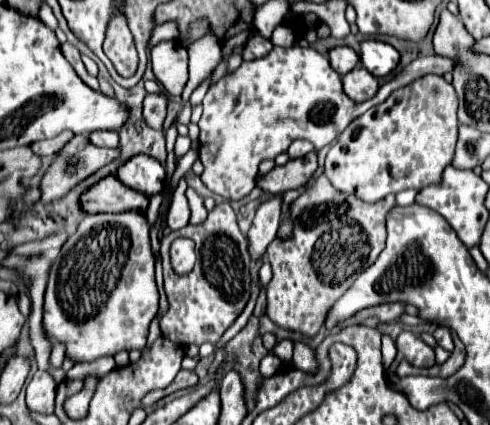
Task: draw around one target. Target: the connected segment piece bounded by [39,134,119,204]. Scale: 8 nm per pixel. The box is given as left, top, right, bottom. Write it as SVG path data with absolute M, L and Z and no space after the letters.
M83 134L79 136L73 136L53 158L51 166L47 168L47 172L43 174L41 178L41 202L43 204L51 204L59 198L63 198L69 190L73 190L73 186L77 186L79 182L83 182L85 178L89 178L91 174L95 174L99 168L107 166L109 162L113 162L115 158L119 158L119 148L111 150L111 148L99 148L99 146L93 146L89 142L89 138L85 138Z

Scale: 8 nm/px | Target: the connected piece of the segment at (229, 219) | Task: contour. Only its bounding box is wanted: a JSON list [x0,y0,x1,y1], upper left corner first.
[159,202,251,346]

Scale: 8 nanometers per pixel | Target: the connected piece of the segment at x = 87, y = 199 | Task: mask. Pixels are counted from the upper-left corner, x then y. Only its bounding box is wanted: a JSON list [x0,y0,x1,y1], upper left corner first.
[81,176,149,214]

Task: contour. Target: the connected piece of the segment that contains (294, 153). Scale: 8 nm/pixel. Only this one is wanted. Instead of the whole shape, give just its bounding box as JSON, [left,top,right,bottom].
[287,140,315,160]

